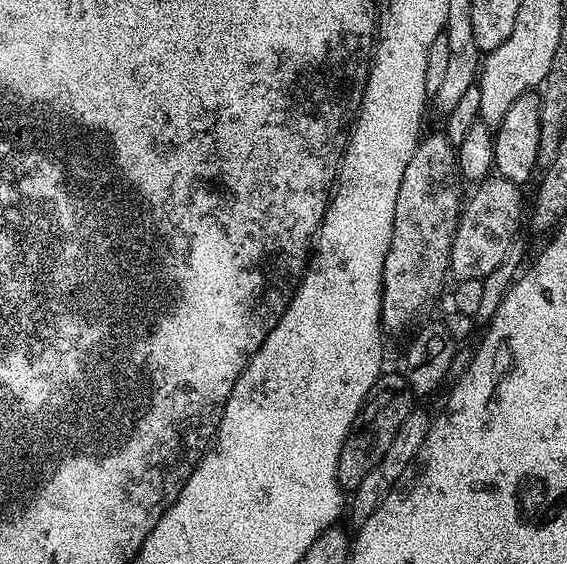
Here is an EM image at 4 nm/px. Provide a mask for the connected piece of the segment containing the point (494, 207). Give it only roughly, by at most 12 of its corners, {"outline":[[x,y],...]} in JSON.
{"outline":[[491,175],[469,194],[450,273],[481,281],[524,225],[523,190]]}

